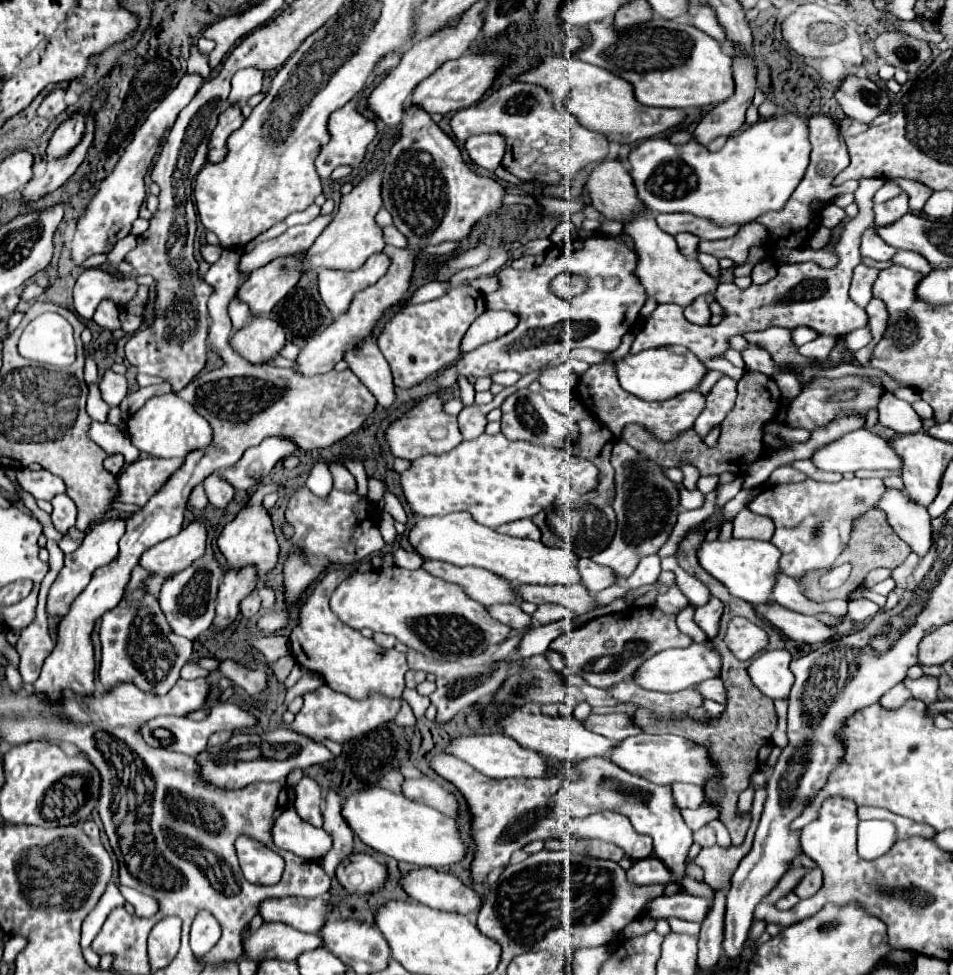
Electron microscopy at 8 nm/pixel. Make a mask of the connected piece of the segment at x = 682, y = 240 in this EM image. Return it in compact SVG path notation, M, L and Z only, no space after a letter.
M677 233L675 241L677 241L677 245L679 245L679 249L683 251L685 257L693 257L697 253L697 245L699 245L697 235L693 235L693 233Z

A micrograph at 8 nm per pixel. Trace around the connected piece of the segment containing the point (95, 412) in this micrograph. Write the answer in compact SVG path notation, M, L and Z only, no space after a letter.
M91 385L91 387L89 387L89 397L87 397L86 410L91 419L101 421L101 423L107 421L109 405L101 399L101 393L99 393L99 387L97 387L97 385Z

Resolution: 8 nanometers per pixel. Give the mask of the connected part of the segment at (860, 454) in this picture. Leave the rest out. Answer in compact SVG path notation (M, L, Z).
M857 429L817 449L813 455L813 463L823 471L839 471L839 473L847 473L847 471L855 473L857 469L901 469L903 467L903 459L891 449L891 443L867 429Z

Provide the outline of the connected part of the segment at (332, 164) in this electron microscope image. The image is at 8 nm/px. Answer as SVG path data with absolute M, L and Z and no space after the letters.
M359 97L351 99L345 107L337 109L331 117L329 117L329 133L331 133L331 141L321 149L317 161L315 161L315 167L317 167L317 173L321 179L327 179L331 175L331 171L339 165L359 165L365 157L365 151L367 151L367 145L375 139L377 135L377 125L373 119L361 115L357 111L357 101Z

